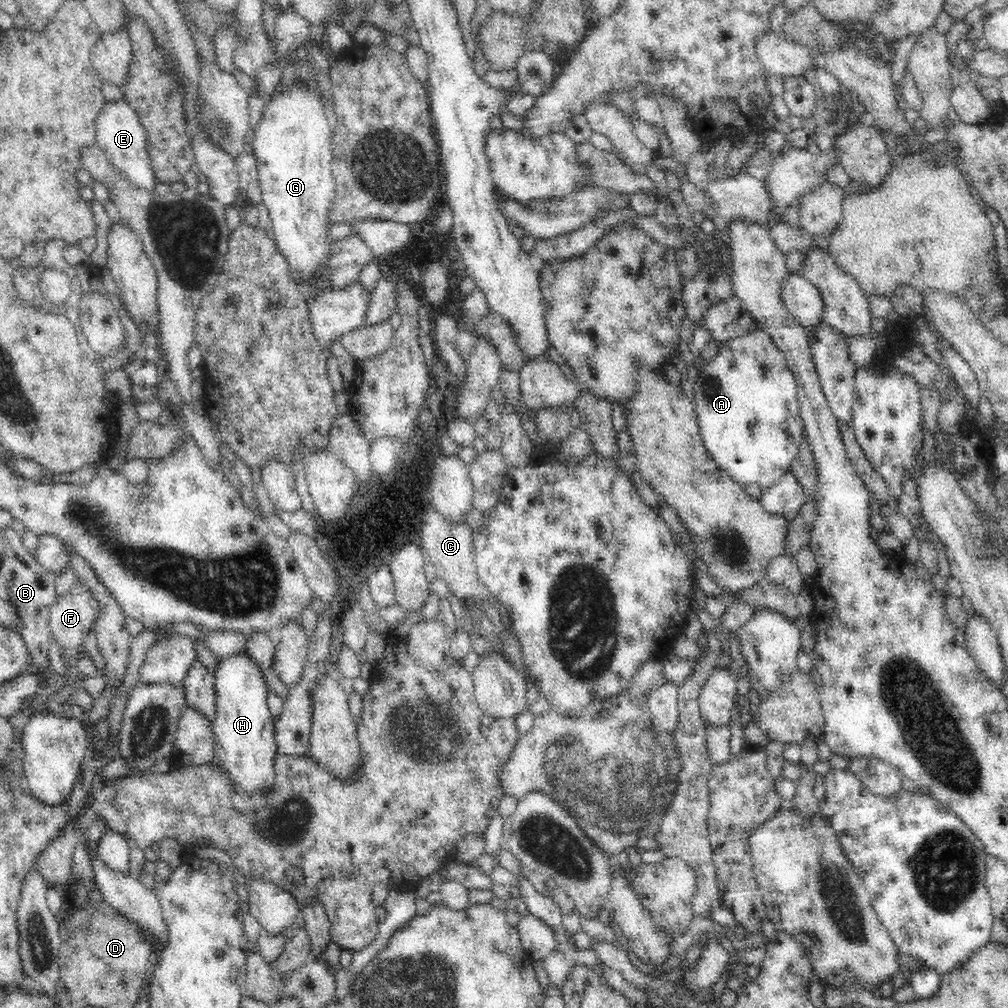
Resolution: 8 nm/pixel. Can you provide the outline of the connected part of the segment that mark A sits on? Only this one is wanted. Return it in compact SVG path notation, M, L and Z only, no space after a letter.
M758 330L737 336L720 344L717 355L705 362L692 383L693 403L698 417L699 431L710 457L720 469L744 486L756 484L762 490L777 484L791 470L800 449L804 421L800 416L796 379L788 368L784 353L776 347L768 333Z

